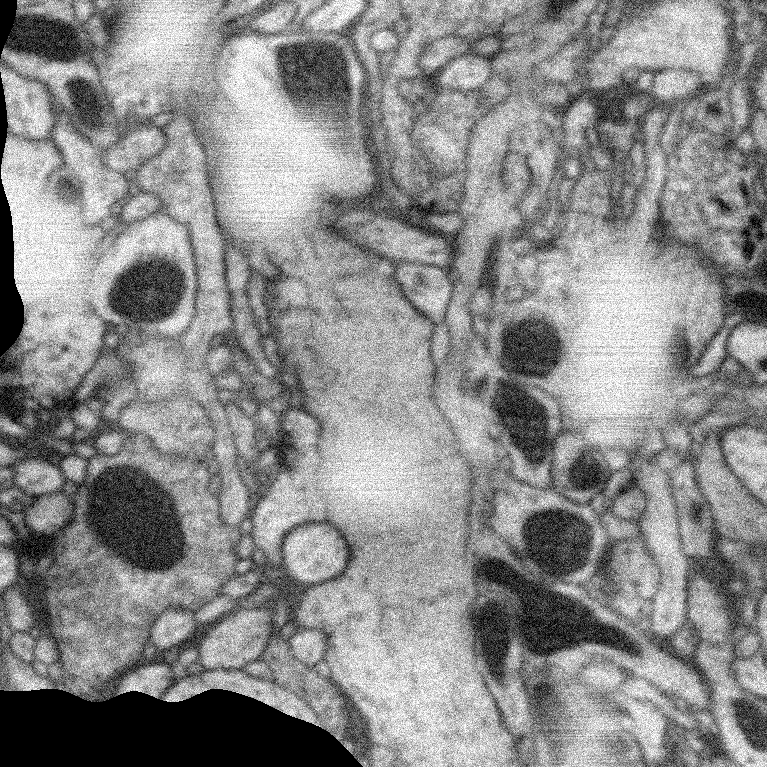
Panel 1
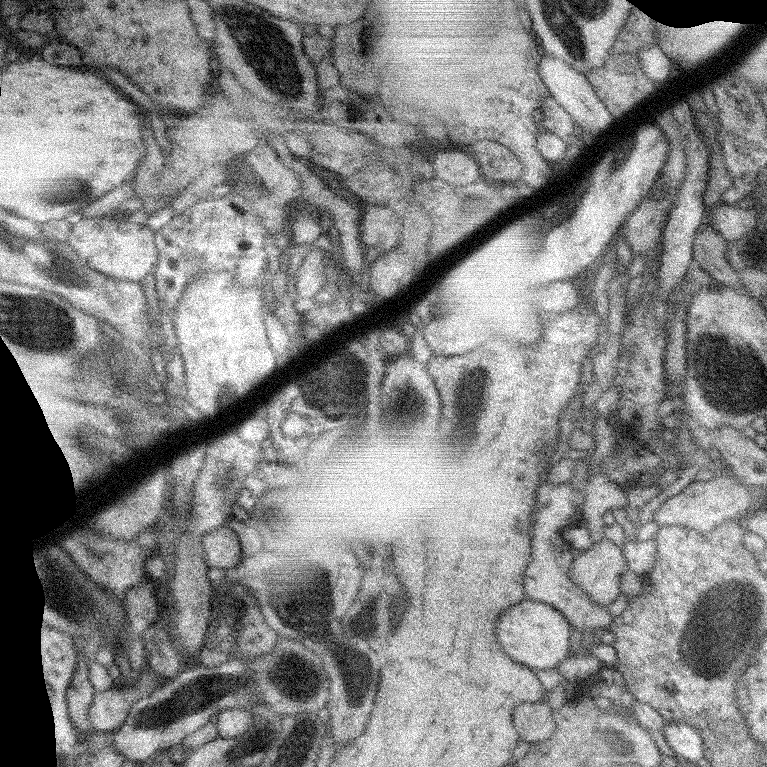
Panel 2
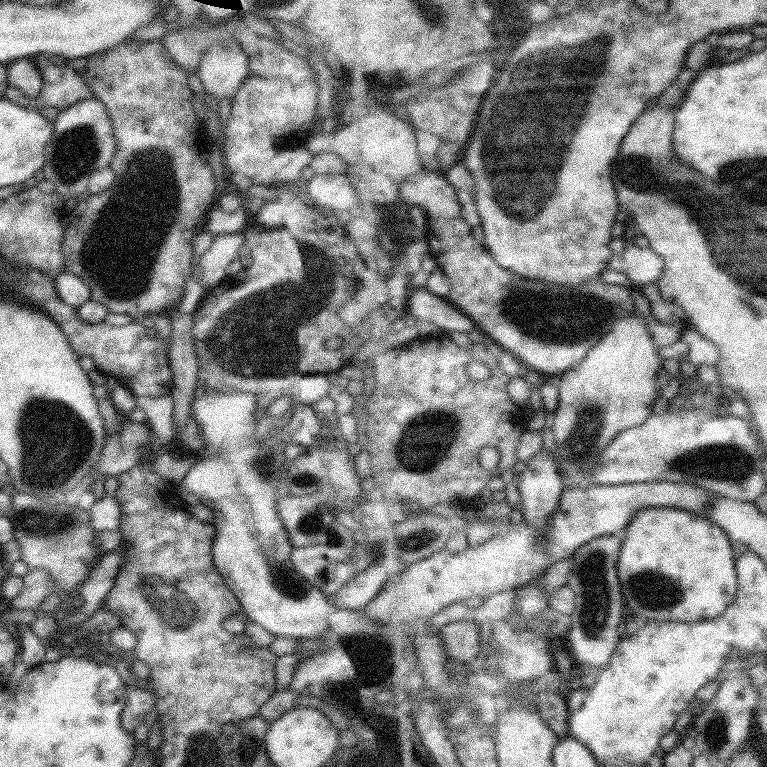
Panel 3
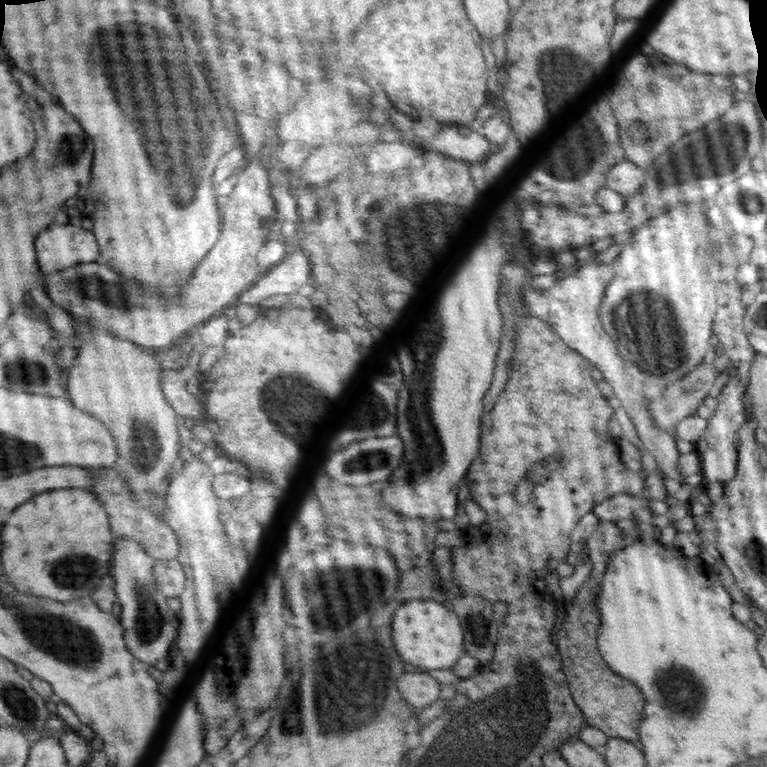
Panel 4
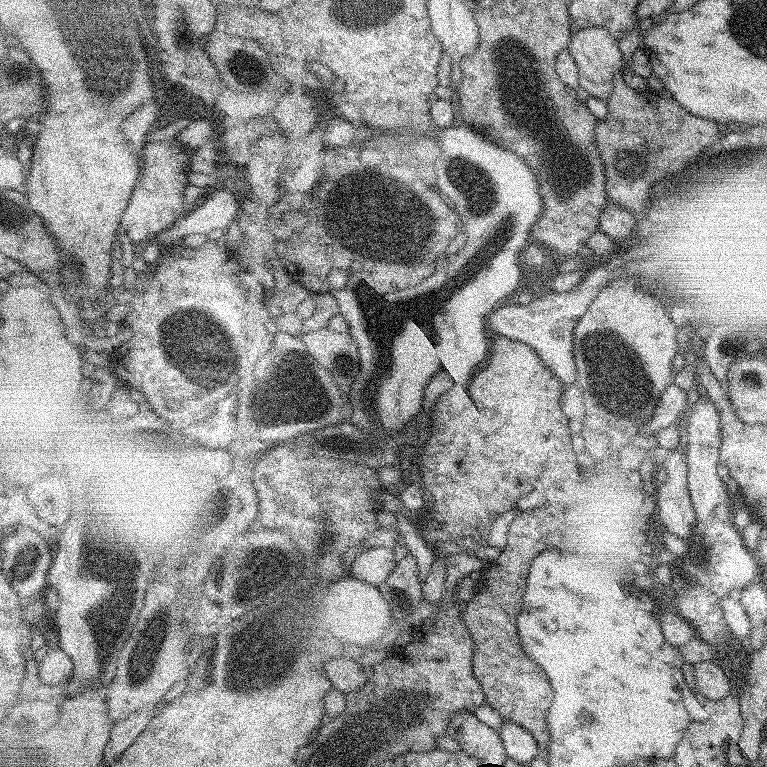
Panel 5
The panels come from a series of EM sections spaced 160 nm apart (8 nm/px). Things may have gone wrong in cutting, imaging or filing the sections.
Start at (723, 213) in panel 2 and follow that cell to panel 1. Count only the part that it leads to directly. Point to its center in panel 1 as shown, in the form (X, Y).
(141, 144)

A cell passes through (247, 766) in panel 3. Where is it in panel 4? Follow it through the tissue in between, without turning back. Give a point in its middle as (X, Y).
(478, 615)

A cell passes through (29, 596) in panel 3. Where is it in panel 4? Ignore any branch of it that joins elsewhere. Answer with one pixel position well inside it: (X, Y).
(571, 308)

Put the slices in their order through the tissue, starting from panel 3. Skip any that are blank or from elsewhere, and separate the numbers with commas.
3, 4, 5, 2, 1

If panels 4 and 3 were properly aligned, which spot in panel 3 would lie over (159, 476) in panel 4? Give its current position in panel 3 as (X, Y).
(572, 494)

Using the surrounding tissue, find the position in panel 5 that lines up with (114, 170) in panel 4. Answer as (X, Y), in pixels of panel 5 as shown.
(49, 104)

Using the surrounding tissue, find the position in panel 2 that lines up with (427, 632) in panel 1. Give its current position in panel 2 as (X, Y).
(420, 698)

